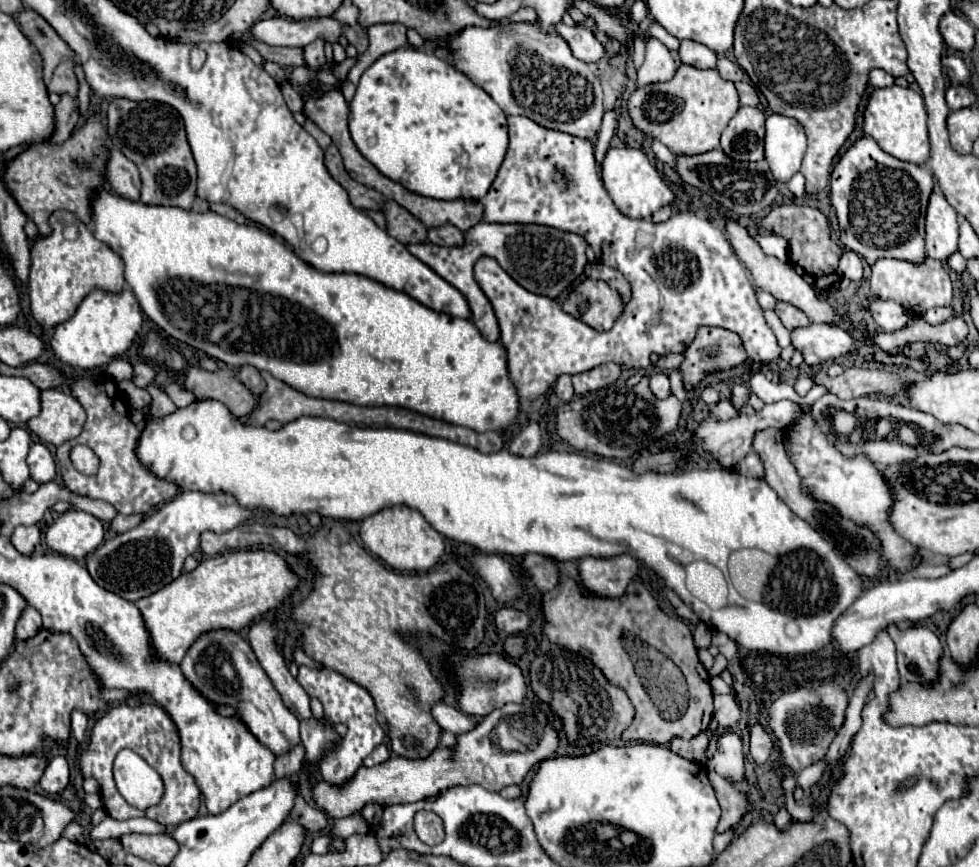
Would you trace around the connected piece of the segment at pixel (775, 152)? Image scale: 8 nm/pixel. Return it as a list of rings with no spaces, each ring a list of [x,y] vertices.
[[[770,113],[766,117],[766,161],[778,181],[790,181],[790,177],[800,171],[802,157],[806,153],[804,127],[796,119],[786,119],[786,115]]]

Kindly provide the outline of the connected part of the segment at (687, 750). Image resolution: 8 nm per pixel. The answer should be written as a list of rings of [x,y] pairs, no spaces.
[[[702,731],[702,735],[696,735],[694,739],[674,737],[668,747],[670,747],[674,753],[678,753],[678,755],[690,759],[690,761],[696,761],[696,763],[700,763],[700,765],[706,765],[706,755],[704,755],[704,751],[706,751],[708,741],[710,741],[712,735],[714,735],[714,733]]]

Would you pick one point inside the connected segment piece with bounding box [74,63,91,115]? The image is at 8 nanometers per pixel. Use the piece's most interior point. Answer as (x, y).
(84, 91)

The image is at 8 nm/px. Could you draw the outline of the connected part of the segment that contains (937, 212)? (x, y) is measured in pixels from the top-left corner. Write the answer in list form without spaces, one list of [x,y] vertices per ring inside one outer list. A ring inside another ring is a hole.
[[[932,193],[926,209],[926,251],[946,261],[958,249],[958,215],[942,193]]]

